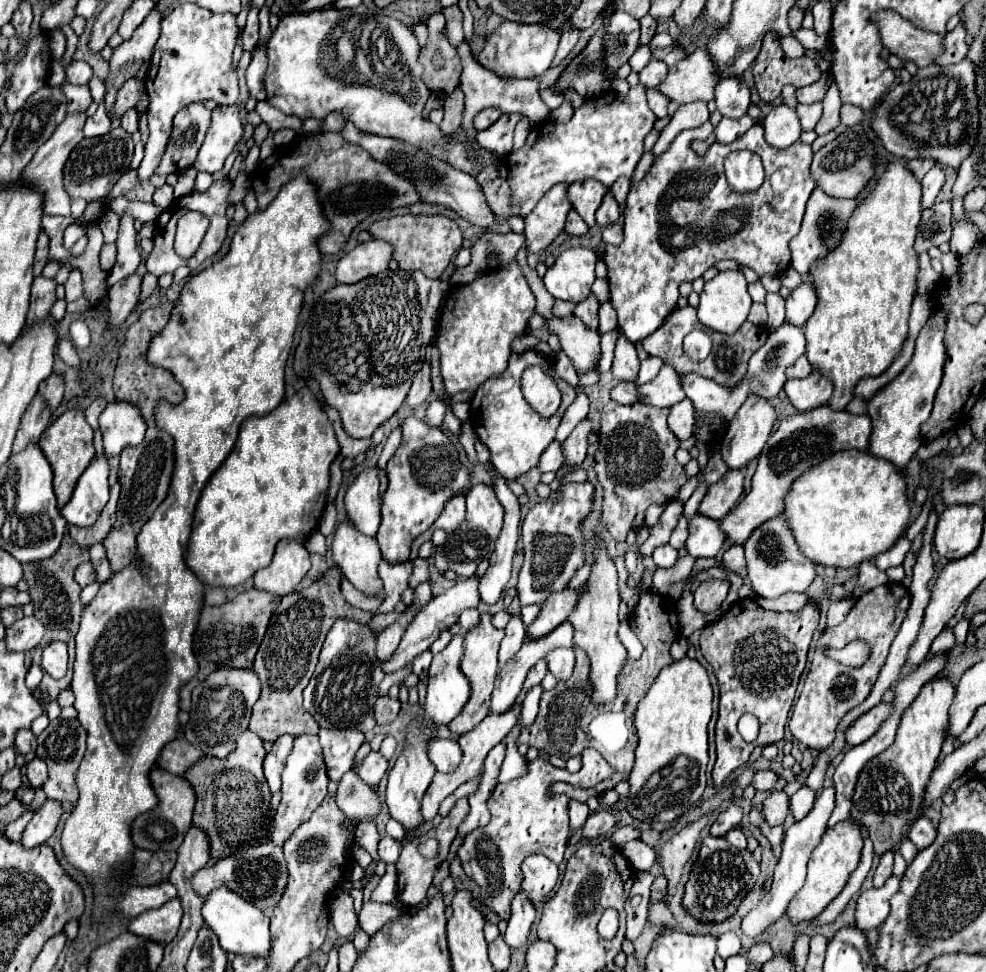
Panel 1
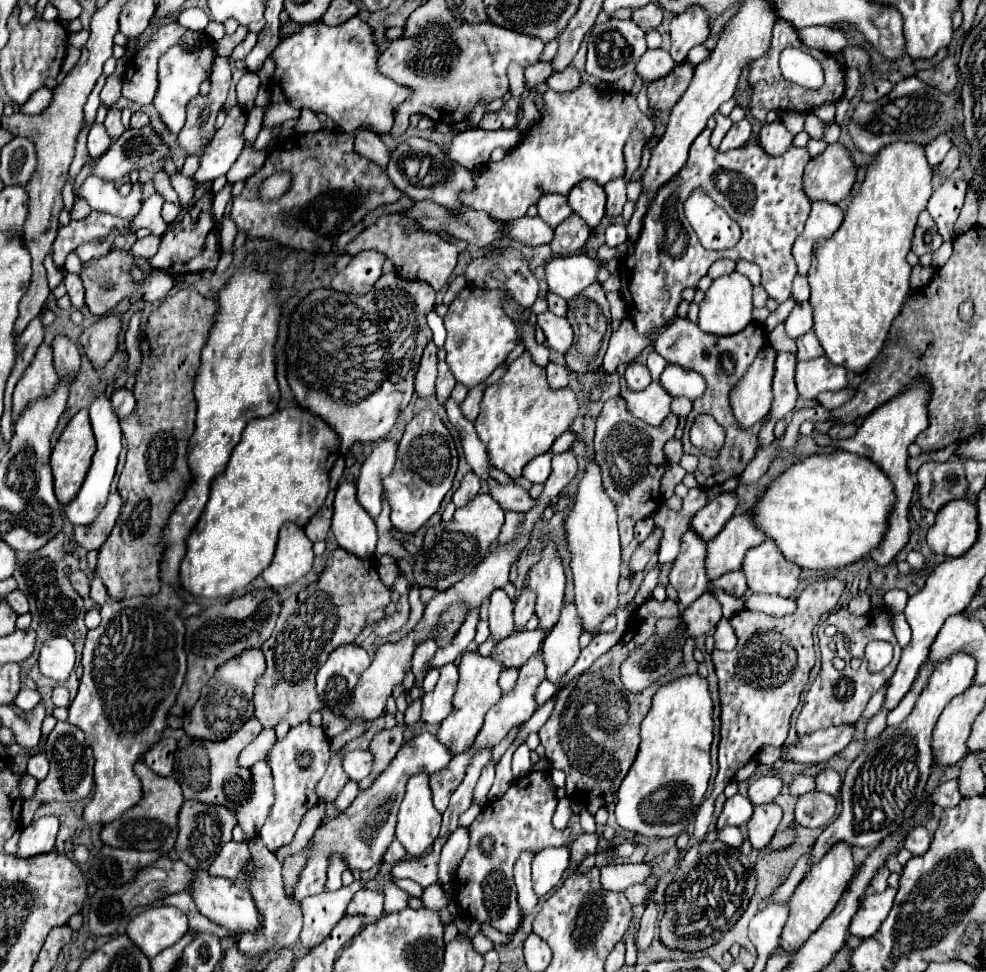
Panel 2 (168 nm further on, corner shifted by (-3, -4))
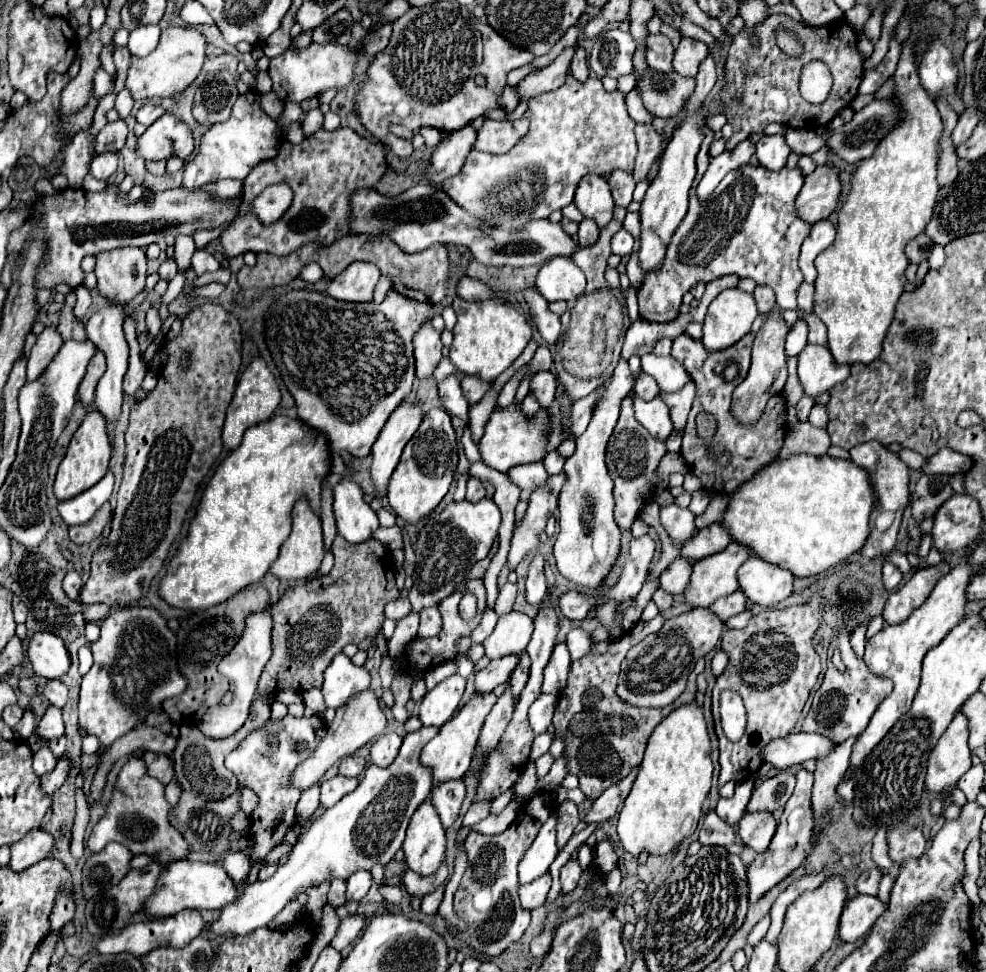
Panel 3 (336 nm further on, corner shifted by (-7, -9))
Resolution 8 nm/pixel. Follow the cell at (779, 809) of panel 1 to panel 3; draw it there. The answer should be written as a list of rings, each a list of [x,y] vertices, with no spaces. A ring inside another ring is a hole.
[[[752,812],[746,814],[738,824],[740,838],[746,846],[760,852],[768,846],[772,840],[772,834],[776,832],[776,818],[772,812]]]

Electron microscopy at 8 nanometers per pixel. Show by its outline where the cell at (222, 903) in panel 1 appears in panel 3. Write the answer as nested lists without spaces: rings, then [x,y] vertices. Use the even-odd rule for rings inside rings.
[[[176,860],[168,866],[168,870],[160,876],[156,894],[152,894],[146,902],[146,912],[162,918],[162,916],[172,916],[180,910],[194,908],[194,910],[220,910],[224,906],[230,906],[240,898],[240,890],[236,884],[228,878],[224,868],[220,864],[208,864],[208,862],[186,862],[186,860]]]

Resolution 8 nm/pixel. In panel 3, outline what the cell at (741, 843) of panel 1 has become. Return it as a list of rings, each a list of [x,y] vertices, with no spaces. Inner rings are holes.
[[[708,812],[704,818],[704,828],[700,830],[700,838],[702,846],[722,846],[728,848],[734,844],[736,840],[736,830],[726,824],[724,820],[720,820],[716,816],[716,812]]]

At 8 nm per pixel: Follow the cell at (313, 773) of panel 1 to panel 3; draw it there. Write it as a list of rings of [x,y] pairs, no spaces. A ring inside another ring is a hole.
[[[286,716],[276,724],[268,720],[264,728],[248,734],[240,746],[226,756],[226,768],[236,774],[242,786],[250,786],[260,798],[258,808],[252,812],[252,858],[266,858],[278,844],[282,844],[286,832],[298,822],[296,804],[302,790],[296,790],[288,778],[292,778],[292,770],[296,770],[298,762],[312,756],[312,750],[316,750],[324,734],[326,724],[320,716]]]

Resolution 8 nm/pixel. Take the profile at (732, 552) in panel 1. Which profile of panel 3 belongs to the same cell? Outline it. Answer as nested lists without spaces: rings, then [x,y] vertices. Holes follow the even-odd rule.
[[[736,590],[736,592],[732,592],[732,594],[724,596],[724,598],[718,598],[718,600],[710,606],[710,610],[712,610],[714,614],[718,614],[724,622],[726,622],[730,616],[742,612],[744,608],[746,608],[746,596],[744,596],[742,590]]]

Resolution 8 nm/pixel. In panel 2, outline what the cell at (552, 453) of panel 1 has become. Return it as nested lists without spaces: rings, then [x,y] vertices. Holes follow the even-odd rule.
[[[544,453],[540,457],[534,457],[526,467],[524,467],[524,477],[530,481],[530,483],[544,483],[550,475],[550,459],[552,455],[550,453]]]

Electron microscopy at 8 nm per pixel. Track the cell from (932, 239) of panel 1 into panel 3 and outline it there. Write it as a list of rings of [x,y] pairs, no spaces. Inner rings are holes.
[[[918,234],[914,240],[910,240],[910,242],[906,244],[906,256],[908,256],[910,262],[920,264],[922,260],[928,260],[932,248],[934,248],[932,240],[930,240],[926,234]]]

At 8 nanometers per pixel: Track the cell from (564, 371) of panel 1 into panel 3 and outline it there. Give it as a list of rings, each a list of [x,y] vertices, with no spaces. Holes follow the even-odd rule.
[[[540,370],[534,378],[532,378],[532,384],[530,384],[530,390],[536,394],[540,406],[544,408],[550,408],[552,402],[554,402],[554,396],[556,396],[556,376],[552,372],[546,372],[546,370]]]

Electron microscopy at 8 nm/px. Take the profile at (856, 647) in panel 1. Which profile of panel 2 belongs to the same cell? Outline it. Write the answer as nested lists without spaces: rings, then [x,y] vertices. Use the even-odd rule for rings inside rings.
[[[872,641],[866,647],[866,659],[870,671],[882,671],[892,661],[892,645],[886,641]]]

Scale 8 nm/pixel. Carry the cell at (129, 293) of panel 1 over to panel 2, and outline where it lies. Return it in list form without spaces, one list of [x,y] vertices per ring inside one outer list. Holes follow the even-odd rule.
[[[102,317],[80,335],[80,345],[88,355],[94,369],[104,367],[118,349],[118,335],[122,329],[120,317]]]

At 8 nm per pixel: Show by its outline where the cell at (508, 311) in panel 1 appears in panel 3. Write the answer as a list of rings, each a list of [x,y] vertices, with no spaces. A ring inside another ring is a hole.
[[[454,298],[452,308],[458,316],[454,326],[454,342],[450,346],[450,360],[458,372],[466,376],[476,376],[482,382],[494,382],[512,362],[522,354],[528,340],[532,338],[532,328],[526,318],[510,304],[500,302],[464,302]]]

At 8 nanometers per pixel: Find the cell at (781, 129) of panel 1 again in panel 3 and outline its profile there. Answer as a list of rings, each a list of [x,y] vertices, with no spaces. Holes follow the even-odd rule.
[[[762,136],[756,142],[756,156],[758,162],[768,170],[780,170],[786,166],[786,158],[790,154],[790,148],[784,140],[784,136]]]

